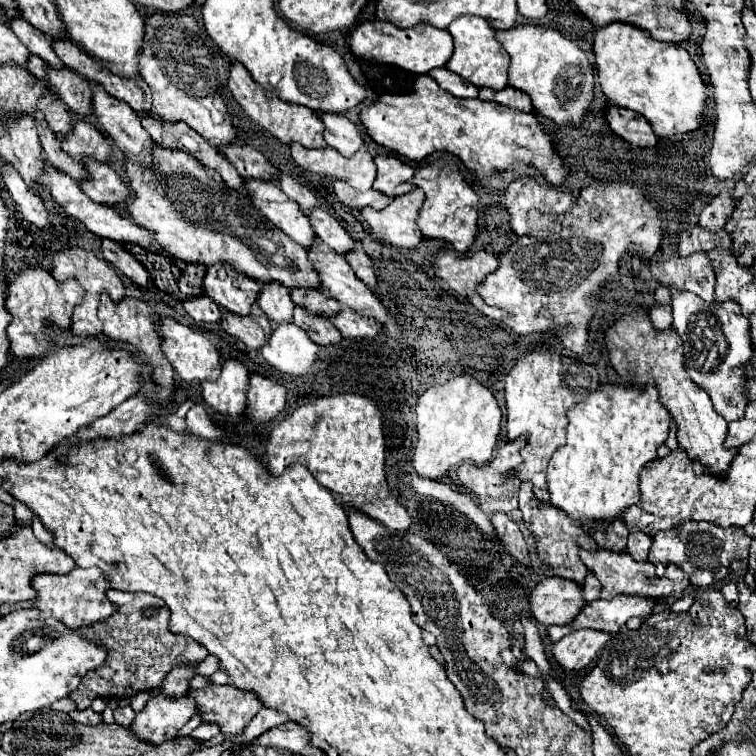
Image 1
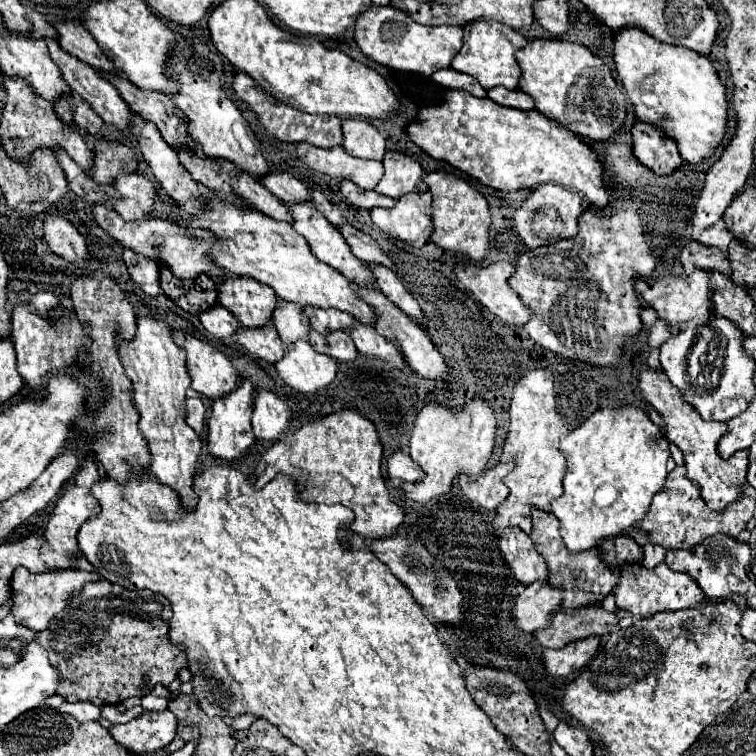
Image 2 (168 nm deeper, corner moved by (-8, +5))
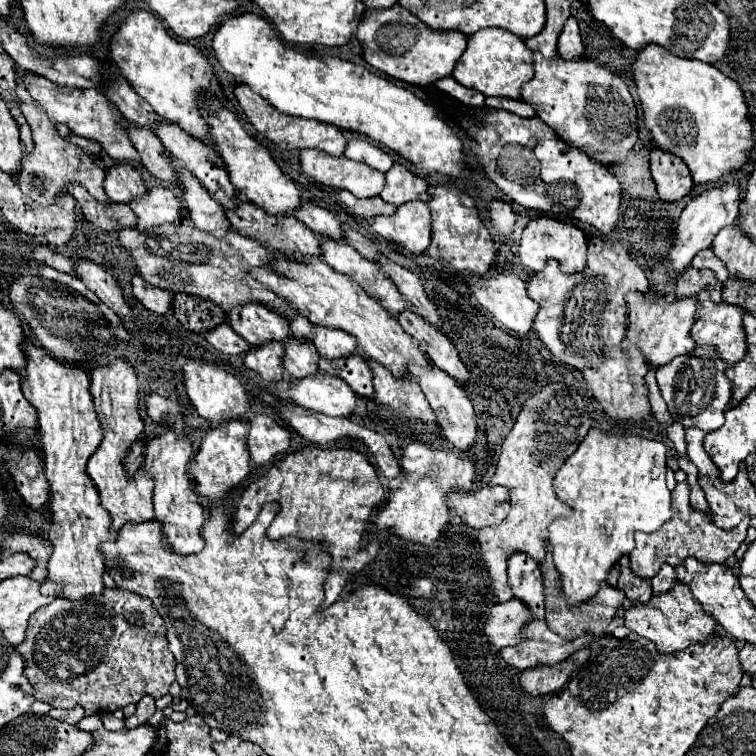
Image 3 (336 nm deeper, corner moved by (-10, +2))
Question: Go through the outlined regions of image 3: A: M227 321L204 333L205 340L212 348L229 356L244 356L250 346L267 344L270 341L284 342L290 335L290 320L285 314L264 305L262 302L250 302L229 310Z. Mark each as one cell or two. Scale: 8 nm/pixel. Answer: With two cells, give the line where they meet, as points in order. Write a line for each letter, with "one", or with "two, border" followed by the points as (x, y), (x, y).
A: two, border (227, 321), (238, 333), (249, 346)

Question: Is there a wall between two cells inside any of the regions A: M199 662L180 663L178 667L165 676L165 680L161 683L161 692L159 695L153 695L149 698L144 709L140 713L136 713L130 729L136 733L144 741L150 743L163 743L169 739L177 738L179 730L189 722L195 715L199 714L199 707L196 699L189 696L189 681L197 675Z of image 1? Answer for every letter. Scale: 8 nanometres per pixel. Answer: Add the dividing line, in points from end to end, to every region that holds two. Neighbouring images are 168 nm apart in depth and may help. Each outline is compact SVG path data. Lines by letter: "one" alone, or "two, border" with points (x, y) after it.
A: two, border (161, 692), (174, 696), (187, 694)

